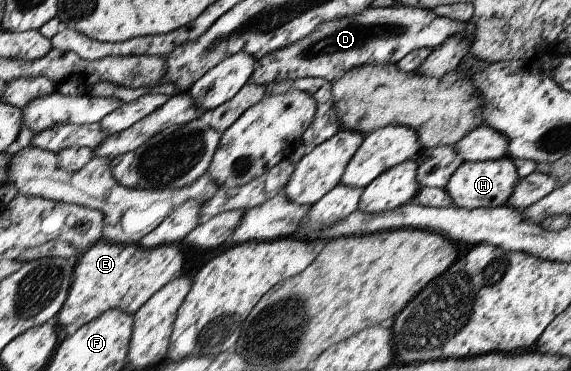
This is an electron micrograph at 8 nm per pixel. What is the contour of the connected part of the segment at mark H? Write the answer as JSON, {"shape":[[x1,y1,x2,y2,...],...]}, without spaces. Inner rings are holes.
{"shape":[[509,156,482,162,464,161,449,178,444,189,458,208,467,208,468,210,480,207,496,208,506,205,519,178,516,165]]}

